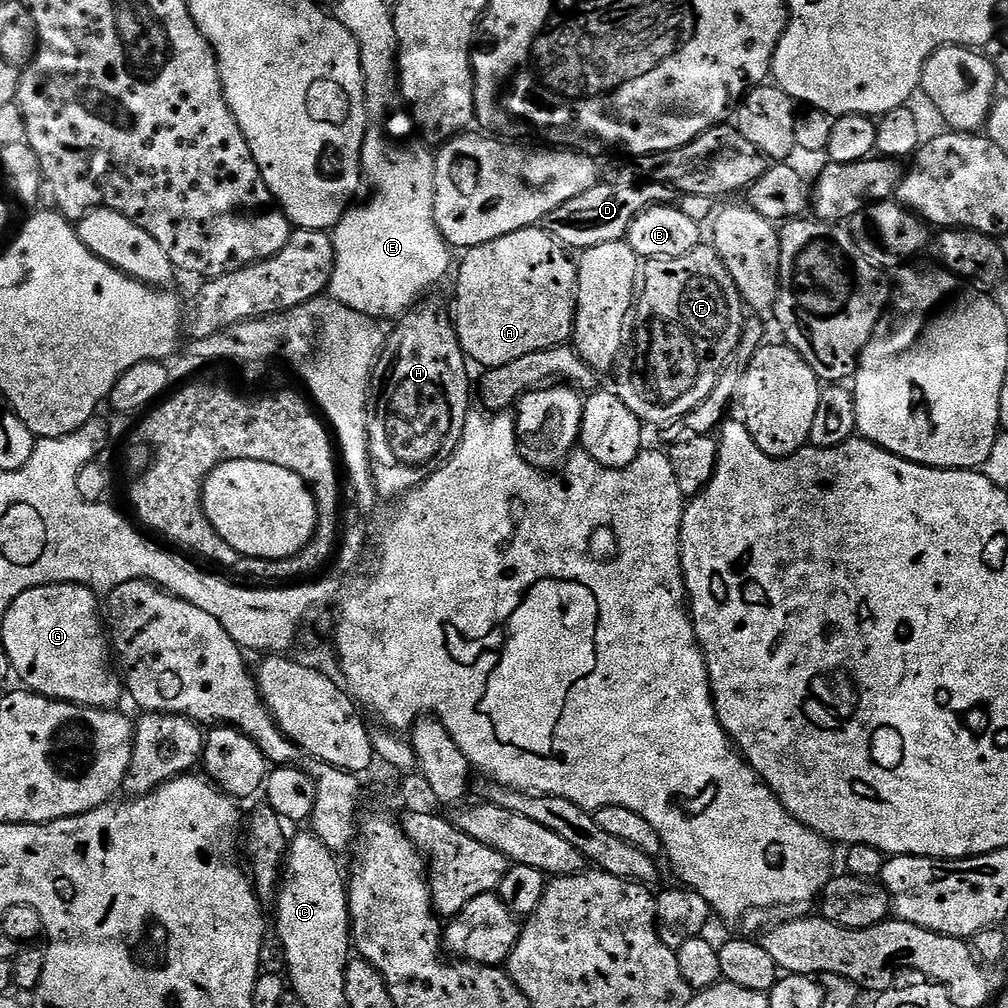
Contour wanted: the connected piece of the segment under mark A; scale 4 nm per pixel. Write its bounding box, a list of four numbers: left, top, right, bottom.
[454,226,577,370]

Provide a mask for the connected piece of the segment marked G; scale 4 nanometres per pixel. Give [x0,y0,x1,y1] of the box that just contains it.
[2,584,122,709]

